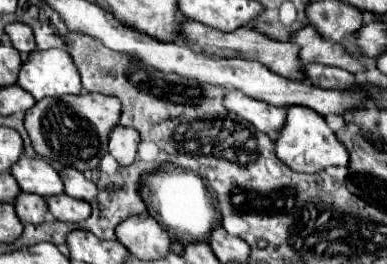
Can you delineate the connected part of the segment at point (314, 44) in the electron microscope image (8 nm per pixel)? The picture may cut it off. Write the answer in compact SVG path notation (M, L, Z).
M307 26L299 32L295 32L293 40L297 46L301 46L301 62L311 64L327 64L327 66L339 66L347 72L351 72L353 76L363 76L365 66L353 58L351 54L345 52L345 48L341 44L335 44L331 40L325 40L313 26Z

